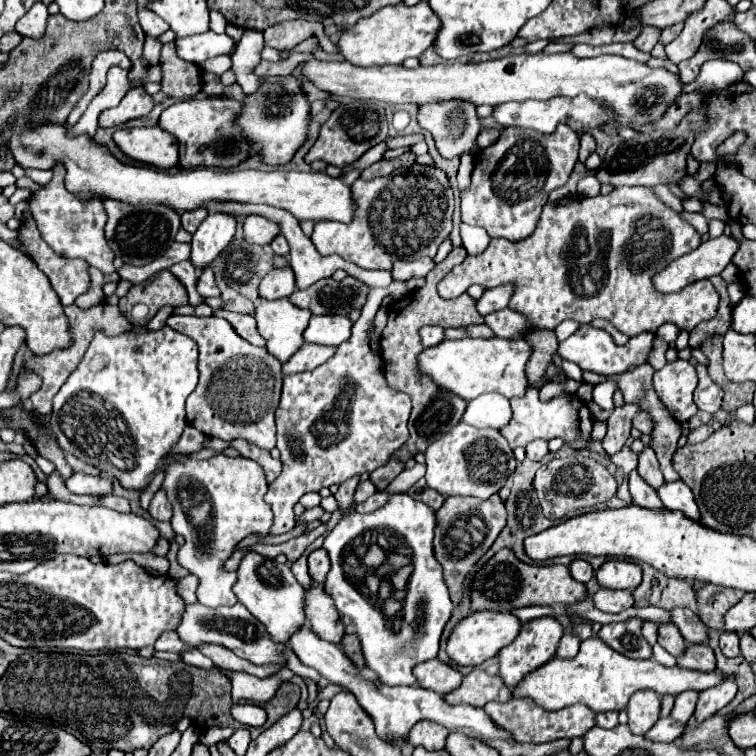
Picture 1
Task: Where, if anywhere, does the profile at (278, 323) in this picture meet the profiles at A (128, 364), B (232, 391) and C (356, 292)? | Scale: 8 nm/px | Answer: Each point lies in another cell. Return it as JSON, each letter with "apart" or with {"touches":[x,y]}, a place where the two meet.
{"A":"apart","B":{"touches":[273,356]},"C":{"touches":[299,307]}}

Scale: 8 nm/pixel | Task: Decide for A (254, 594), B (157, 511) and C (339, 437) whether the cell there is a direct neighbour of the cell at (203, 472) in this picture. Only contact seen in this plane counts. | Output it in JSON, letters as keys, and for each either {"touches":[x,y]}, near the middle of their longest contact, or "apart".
{"A":{"touches":[234,585]},"B":{"touches":[169,501]},"C":{"touches":[270,508]}}

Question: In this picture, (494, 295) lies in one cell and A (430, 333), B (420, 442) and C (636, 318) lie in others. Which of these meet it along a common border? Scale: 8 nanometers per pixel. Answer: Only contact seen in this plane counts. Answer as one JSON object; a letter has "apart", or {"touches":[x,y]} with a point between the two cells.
{"A":"apart","B":{"touches":[477,310]},"C":{"touches":[502,285]}}

